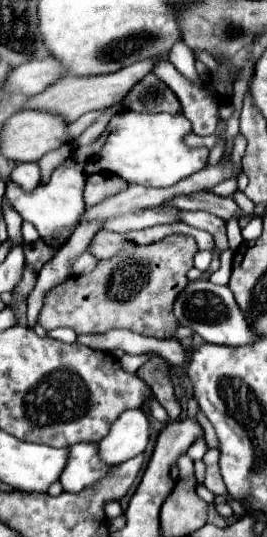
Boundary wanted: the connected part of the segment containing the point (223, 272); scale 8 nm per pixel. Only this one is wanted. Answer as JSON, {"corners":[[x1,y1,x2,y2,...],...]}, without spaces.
{"corners":[[231,249,223,251,223,253,219,255,219,259,221,259,221,267,209,277,209,281,215,283,215,285,227,285,227,283,229,283,229,277,231,277,231,259,233,259,233,251,231,251]]}

